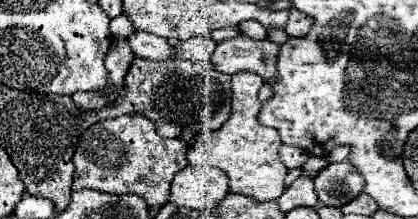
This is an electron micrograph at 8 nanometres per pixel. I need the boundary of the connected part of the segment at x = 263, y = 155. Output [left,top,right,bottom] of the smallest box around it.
[186,72,288,202]

